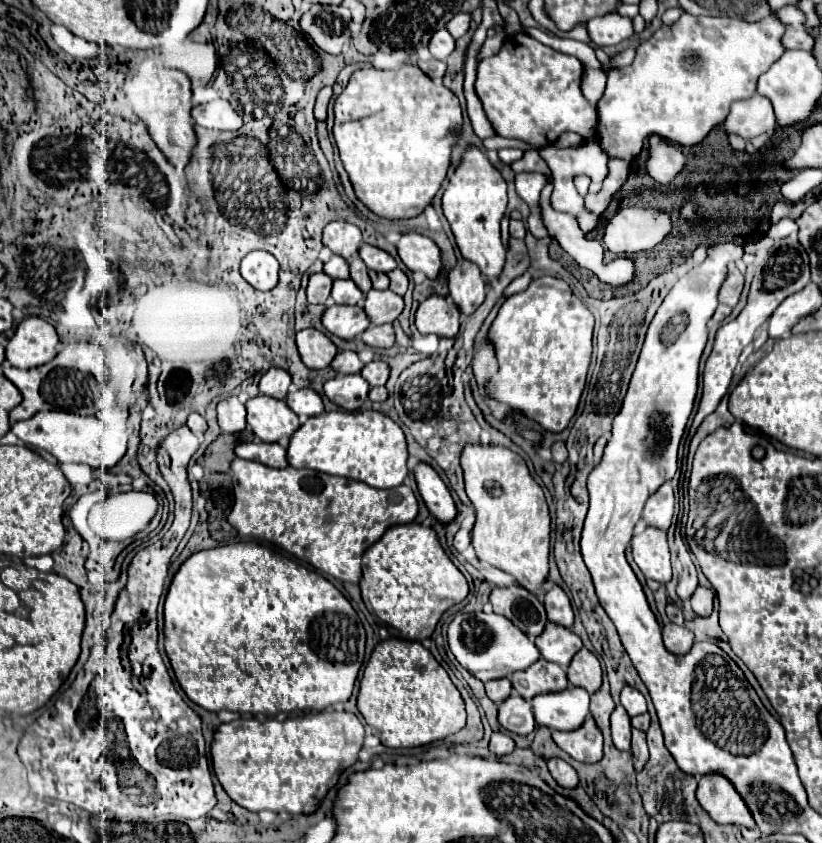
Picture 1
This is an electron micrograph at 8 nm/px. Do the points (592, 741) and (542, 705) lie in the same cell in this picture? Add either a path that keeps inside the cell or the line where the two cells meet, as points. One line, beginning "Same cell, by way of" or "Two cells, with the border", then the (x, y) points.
Two cells, with the border (553, 731), (574, 731), (575, 729), (579, 729), (579, 727), (583, 725), (583, 723), (587, 720), (587, 717), (590, 714)

